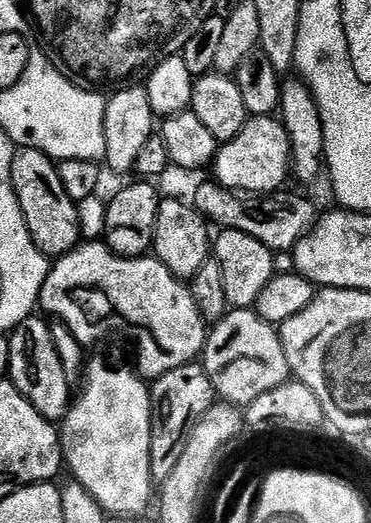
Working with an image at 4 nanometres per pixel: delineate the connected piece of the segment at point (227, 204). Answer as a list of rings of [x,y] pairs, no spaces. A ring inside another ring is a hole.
[[[210,181],[196,191],[193,205],[206,220],[215,221],[220,228],[243,231],[244,234],[259,239],[273,252],[290,252],[299,239],[316,225],[319,210],[309,200],[301,197],[295,197],[292,201],[283,201],[279,198],[245,200],[216,182]]]

